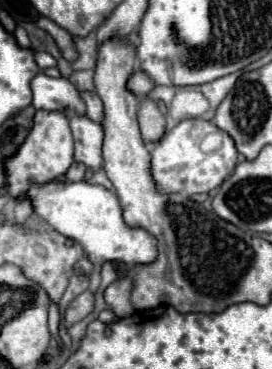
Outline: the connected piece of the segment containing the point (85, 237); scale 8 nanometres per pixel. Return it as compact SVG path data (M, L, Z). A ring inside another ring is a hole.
M85 181L79 183L47 183L43 187L31 187L27 195L33 201L35 213L47 221L61 235L81 243L89 259L95 263L95 273L89 279L89 291L99 289L99 265L103 261L123 261L129 265L149 263L157 257L155 239L143 229L129 229L121 217L121 205L117 197L101 185L91 185Z

